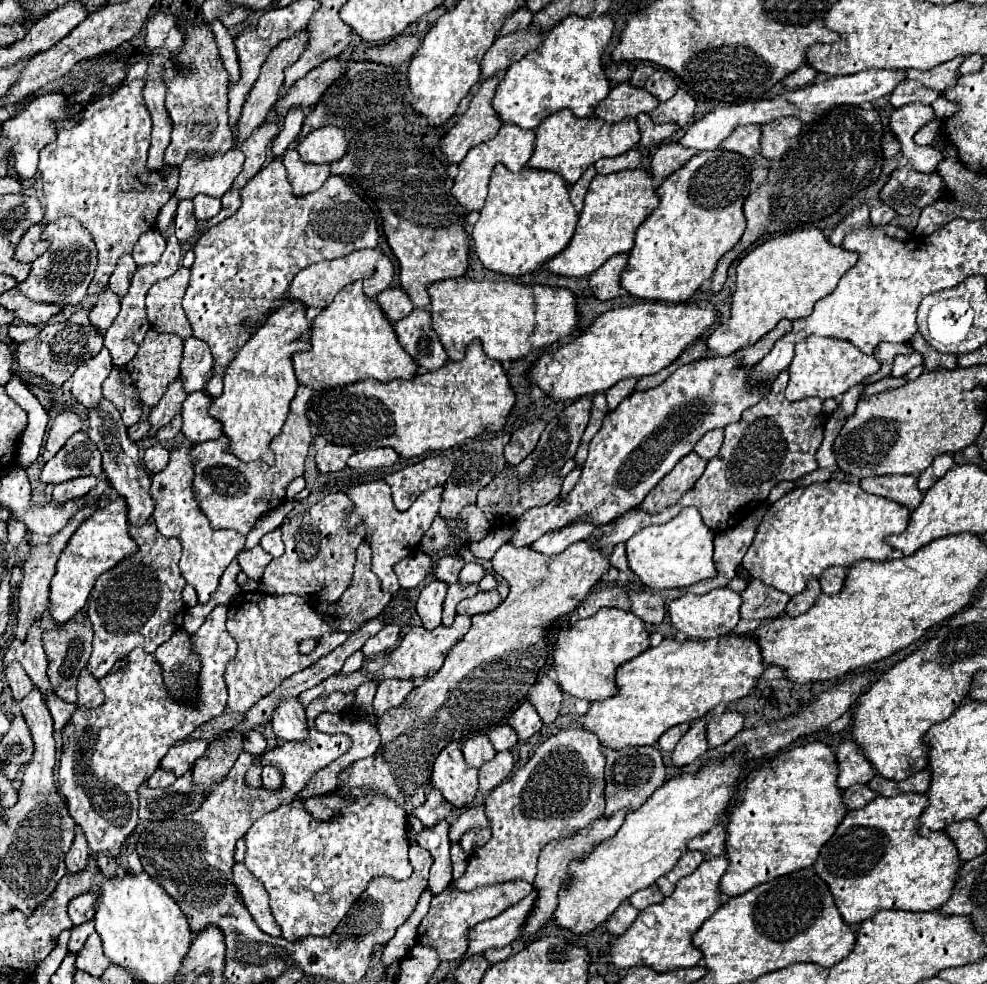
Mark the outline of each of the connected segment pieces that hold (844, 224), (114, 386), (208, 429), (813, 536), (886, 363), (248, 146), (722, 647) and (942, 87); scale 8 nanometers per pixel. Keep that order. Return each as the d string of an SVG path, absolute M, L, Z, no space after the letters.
M862 204L862 206L856 206L836 228L834 232L828 236L828 240L832 244L842 244L844 236L850 232L850 230L856 230L856 228L868 228L868 208Z
M114 366L110 376L104 380L102 390L104 390L104 398L108 398L122 414L122 420L126 426L132 426L140 420L140 416L142 416L140 400L136 396L136 390L134 390L126 370Z
M202 390L202 392L192 392L184 400L182 408L182 432L186 438L192 442L204 442L204 440L216 440L222 436L220 424L208 416L208 408L212 404L212 398Z
M828 480L794 488L768 508L742 566L766 586L796 596L804 592L808 580L822 576L830 566L850 568L860 560L886 560L894 552L886 544L886 536L902 534L908 520L908 508L894 500L866 494L856 482Z
M880 344L878 348L876 348L876 356L882 360L882 368L876 372L876 374L872 374L872 376L868 376L862 384L868 384L868 382L876 382L876 380L882 380L884 376L888 376L890 372L892 372L892 364L894 364L894 356L896 354L910 354L912 352L912 348L910 348L910 344Z
M266 122L266 124L262 124L258 130L254 130L254 134L252 134L246 142L242 142L242 144L238 146L238 148L246 154L246 162L244 162L242 172L238 174L238 178L236 178L236 182L234 182L232 188L242 188L242 186L246 186L246 182L248 182L252 176L258 174L258 170L260 170L260 168L264 166L264 162L266 162L266 148L268 148L272 136L276 134L276 130L278 130L276 124Z
M730 632L720 638L708 638L708 640L664 638L658 646L648 648L646 652L626 662L616 672L618 694L602 702L592 702L590 710L582 716L582 726L594 732L600 744L614 750L624 746L652 746L668 728L682 722L696 722L704 714L714 710L718 704L730 704L754 692L756 680L760 678L760 672L766 668L768 666L762 664L760 644L754 634Z
M958 56L954 60L938 64L936 68L930 68L926 72L910 68L910 70L906 70L906 78L916 80L916 82L920 82L920 84L924 84L924 86L928 86L928 88L932 88L932 90L936 90L936 92L942 94L942 92L954 88L954 84L956 84L956 70L962 64L962 60L964 58Z

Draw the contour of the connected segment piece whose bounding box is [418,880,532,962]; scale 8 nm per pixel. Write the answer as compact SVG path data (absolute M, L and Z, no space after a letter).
M522 880L496 884L496 886L486 886L486 888L476 888L472 892L460 892L452 886L448 886L446 890L442 890L440 894L436 894L432 898L430 910L418 926L418 942L428 944L430 948L436 948L436 952L440 956L440 962L458 960L468 946L468 942L466 942L468 928L476 926L482 920L490 920L490 918L498 916L506 908L518 904L530 892L532 892L532 884L522 882Z

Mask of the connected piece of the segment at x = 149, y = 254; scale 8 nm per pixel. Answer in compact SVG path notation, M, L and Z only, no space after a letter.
M154 228L150 232L146 232L144 236L140 236L140 240L136 242L134 250L132 250L132 258L138 266L144 266L144 264L156 264L162 256L166 248L166 240L164 236Z

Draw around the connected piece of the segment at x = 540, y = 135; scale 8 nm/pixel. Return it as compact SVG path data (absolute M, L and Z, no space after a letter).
M568 108L548 116L534 132L536 132L534 154L528 160L528 166L558 172L568 184L574 184L584 174L584 170L596 160L628 152L640 140L636 118L624 118L618 124L608 124L604 120L598 120L596 116L578 118L574 116L574 112L568 112Z

